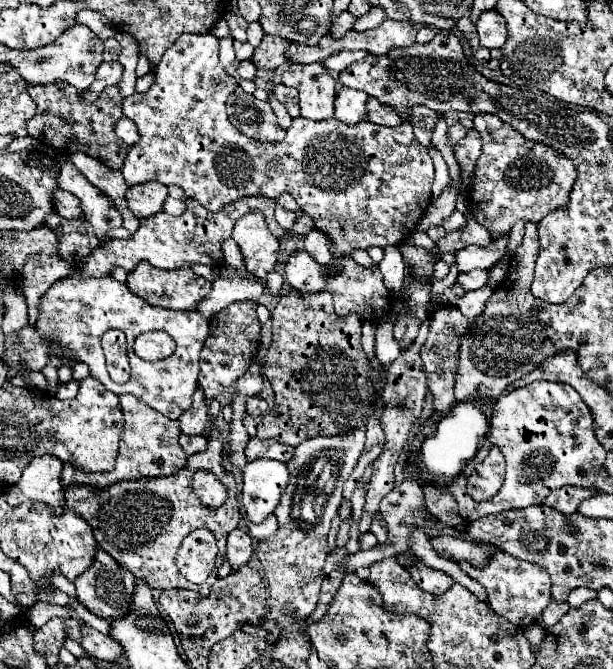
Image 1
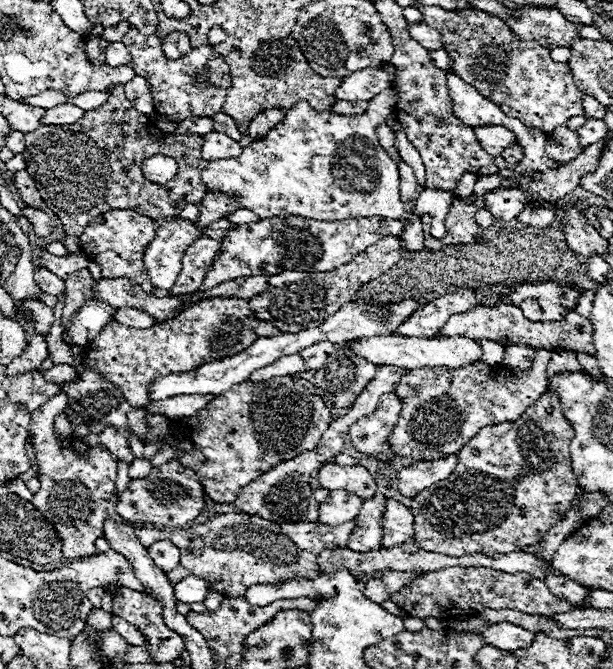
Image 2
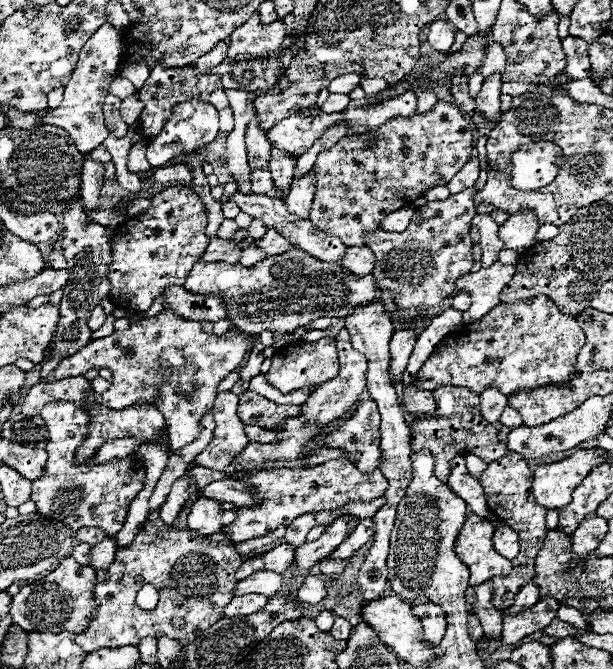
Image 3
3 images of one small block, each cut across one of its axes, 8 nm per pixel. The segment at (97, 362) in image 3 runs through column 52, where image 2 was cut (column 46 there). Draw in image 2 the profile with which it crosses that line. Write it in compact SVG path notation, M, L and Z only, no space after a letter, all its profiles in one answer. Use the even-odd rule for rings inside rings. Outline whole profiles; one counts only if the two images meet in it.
M54 364L50 370L44 372L44 378L54 382L54 384L64 384L68 380L74 380L78 374L74 370L74 366L68 366L68 364Z

